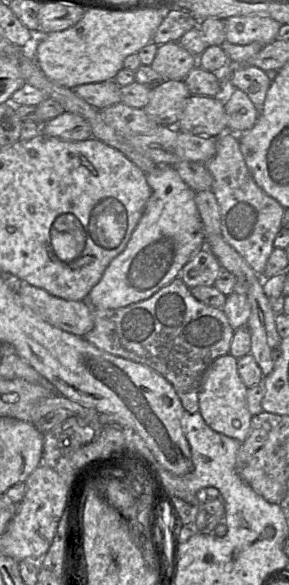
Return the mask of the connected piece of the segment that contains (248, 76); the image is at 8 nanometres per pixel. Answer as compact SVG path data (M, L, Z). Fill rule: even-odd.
M242 66L232 74L229 89L245 92L255 105L259 117L271 82L264 70L254 66Z

